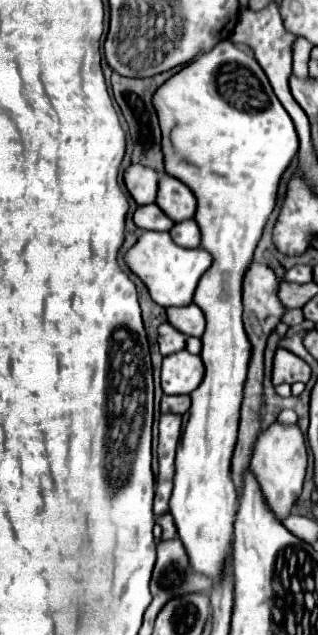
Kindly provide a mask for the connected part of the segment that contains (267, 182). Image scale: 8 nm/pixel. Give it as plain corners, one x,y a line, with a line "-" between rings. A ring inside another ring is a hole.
231,40
219,42
211,52
197,56
165,84
161,84
157,94
153,94
153,106
155,104
161,130
165,120
173,120
169,142
163,142
165,172
173,178
179,178
197,196
195,220
201,230
201,248
205,248
213,256
213,264
201,276
193,296
193,302
203,310
207,320
207,330
201,336
201,360
205,364
205,378
201,386
191,392
191,408
183,426
181,446
177,448
175,486
169,502
169,512
175,518
179,538
185,544
193,570
209,574
217,582
219,572
233,548
231,542
237,500
231,480
231,456
237,442
239,408
251,358
251,344
241,322
241,284
245,268
249,266
249,260
253,260
253,250
261,238
261,230
265,228
265,222
275,208
275,194
281,174
297,154
299,140
293,120
273,94
273,88
257,60
235,48

